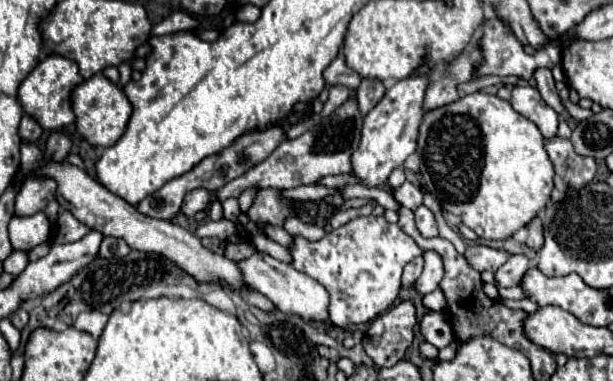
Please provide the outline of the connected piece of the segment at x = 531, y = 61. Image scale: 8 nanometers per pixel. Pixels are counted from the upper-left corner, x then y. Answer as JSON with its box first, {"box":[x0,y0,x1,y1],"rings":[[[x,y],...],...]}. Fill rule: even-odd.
{"box":[473,18,561,80],"rings":[[[491,18],[491,20],[483,22],[483,34],[477,40],[477,48],[481,50],[483,60],[477,66],[473,66],[473,80],[487,76],[487,74],[497,74],[497,76],[513,74],[517,78],[529,80],[537,68],[541,68],[541,66],[555,68],[557,64],[561,64],[561,50],[557,46],[547,46],[547,48],[535,52],[533,56],[527,54],[523,50],[523,44],[517,40],[517,36],[509,30],[509,26],[501,18]]]}

